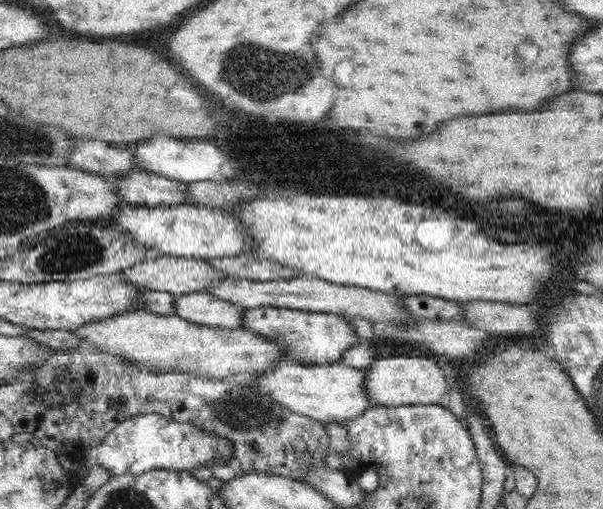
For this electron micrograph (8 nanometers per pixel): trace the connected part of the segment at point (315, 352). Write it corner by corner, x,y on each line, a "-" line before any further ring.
271,306
247,309
243,314
240,328
251,331
251,333
285,348
282,357
284,361
299,365
335,364
339,361
340,355
358,340
353,328
342,318
342,315
322,312
312,313

